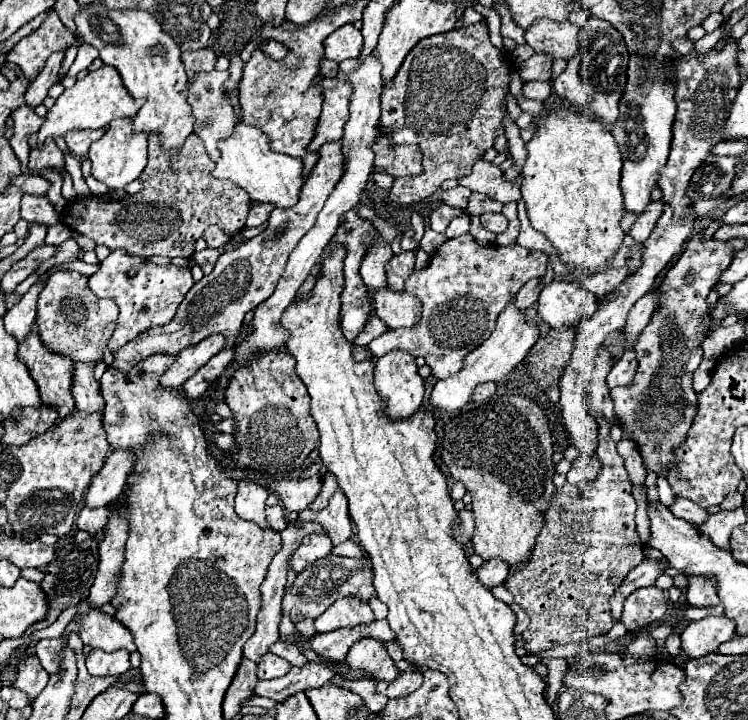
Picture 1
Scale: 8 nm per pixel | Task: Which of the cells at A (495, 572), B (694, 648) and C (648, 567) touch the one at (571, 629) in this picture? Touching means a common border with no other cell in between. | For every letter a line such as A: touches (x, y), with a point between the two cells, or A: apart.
A: touches (507, 575)
B: apart
C: touches (618, 588)

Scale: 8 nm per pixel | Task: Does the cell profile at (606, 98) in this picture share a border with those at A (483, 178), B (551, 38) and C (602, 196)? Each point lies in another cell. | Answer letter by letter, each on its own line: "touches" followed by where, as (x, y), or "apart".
A: apart
B: touches (578, 45)
C: touches (599, 119)

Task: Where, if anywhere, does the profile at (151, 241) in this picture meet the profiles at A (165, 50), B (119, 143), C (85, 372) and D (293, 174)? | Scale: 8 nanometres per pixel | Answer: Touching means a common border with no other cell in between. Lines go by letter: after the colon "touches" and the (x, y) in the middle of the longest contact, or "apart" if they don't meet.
A: touches (163, 147)
B: touches (146, 158)
C: apart
D: touches (229, 180)

